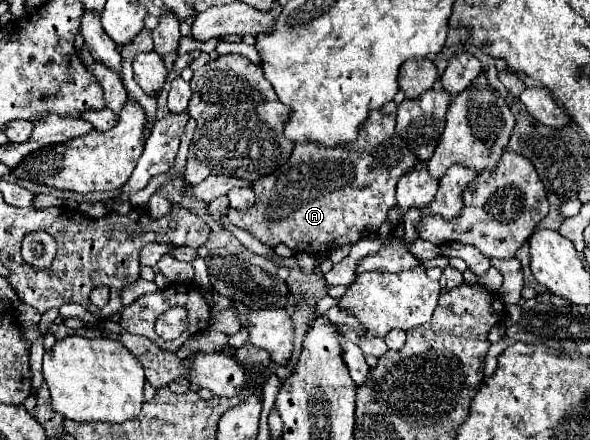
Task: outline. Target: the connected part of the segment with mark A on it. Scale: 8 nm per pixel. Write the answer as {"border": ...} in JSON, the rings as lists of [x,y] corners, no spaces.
{"border":[[[373,110],[371,118],[367,118],[367,122],[363,124],[363,130],[359,130],[359,142],[351,142],[351,146],[323,150],[321,146],[295,144],[291,158],[281,168],[253,182],[255,204],[247,210],[229,208],[227,220],[237,228],[247,230],[253,238],[271,248],[283,242],[293,252],[327,254],[341,248],[343,244],[355,244],[371,234],[375,234],[375,238],[381,238],[379,228],[387,222],[389,210],[395,206],[395,184],[419,162],[421,160],[397,140],[395,116],[383,116],[379,110]]]}

